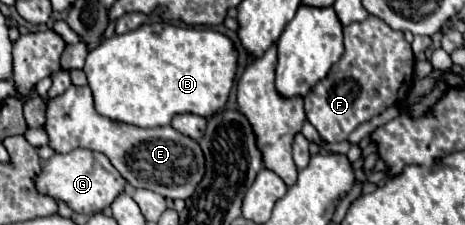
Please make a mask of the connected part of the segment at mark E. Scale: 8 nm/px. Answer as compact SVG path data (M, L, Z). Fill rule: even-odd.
M70 85L64 95L46 105L46 131L50 147L56 153L68 153L78 147L100 151L132 187L156 191L166 199L190 199L204 177L204 155L194 139L178 133L170 125L142 129L102 117L94 107L94 97L88 87Z

